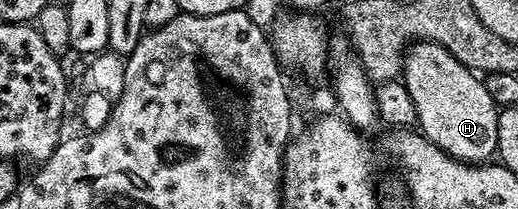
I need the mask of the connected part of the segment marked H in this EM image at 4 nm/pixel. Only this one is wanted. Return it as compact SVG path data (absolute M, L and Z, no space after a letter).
M415 41L403 56L401 82L413 97L418 130L445 154L461 163L482 165L498 152L497 117L500 108L489 97L486 82L439 43Z

